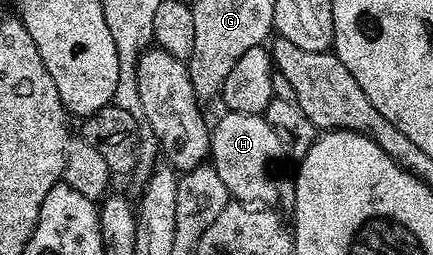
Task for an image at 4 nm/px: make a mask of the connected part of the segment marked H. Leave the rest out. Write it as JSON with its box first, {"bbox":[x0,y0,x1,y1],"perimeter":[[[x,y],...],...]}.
{"bbox":[210,111,282,206],"perimeter":[[[225,111],[225,116],[217,124],[211,125],[212,151],[210,153],[210,163],[214,170],[218,170],[218,175],[222,177],[222,183],[226,185],[229,197],[233,201],[243,202],[249,206],[272,206],[280,196],[280,188],[276,185],[276,180],[272,175],[280,168],[282,161],[282,149],[278,134],[270,130],[270,122],[264,120],[263,115],[254,113],[238,113]]]}

